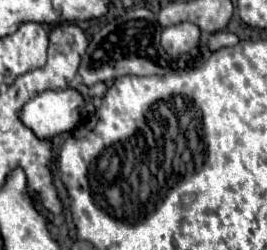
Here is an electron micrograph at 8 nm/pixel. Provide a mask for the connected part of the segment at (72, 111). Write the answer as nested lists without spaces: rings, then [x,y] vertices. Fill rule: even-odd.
[[[74,87],[44,91],[24,105],[20,119],[40,139],[50,139],[76,127],[80,107],[84,107],[84,97]]]

